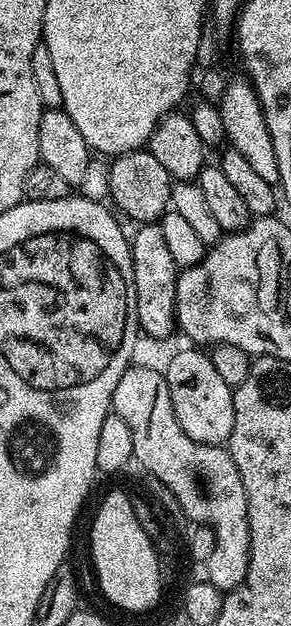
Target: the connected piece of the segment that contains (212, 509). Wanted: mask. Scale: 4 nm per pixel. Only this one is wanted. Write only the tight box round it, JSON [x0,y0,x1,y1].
[112,364,250,594]

